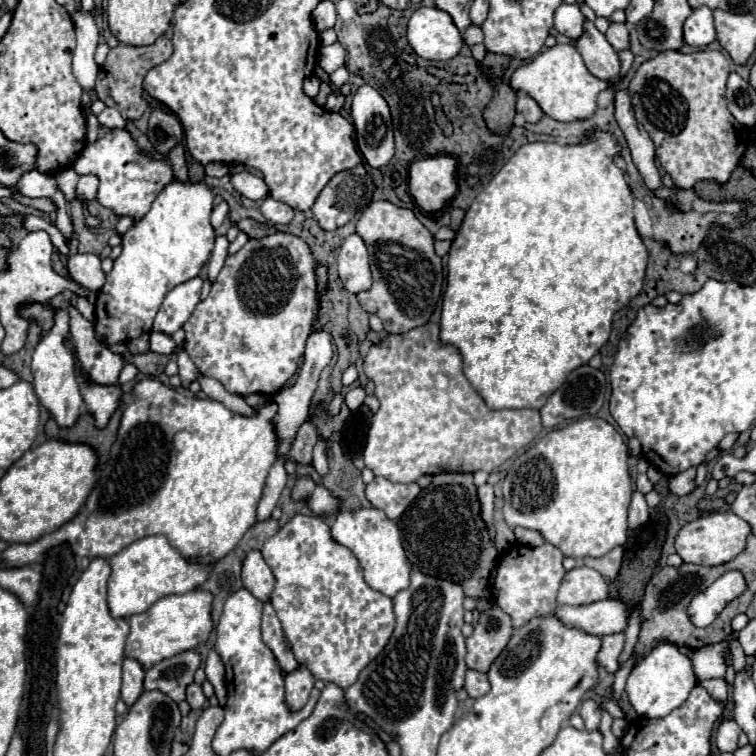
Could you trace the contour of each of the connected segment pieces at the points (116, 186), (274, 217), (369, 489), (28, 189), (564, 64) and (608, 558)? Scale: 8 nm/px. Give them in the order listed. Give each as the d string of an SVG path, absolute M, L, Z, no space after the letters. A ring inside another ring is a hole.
M110 130L94 144L86 144L74 162L74 170L76 174L96 174L100 178L100 204L114 210L118 216L134 216L136 220L150 210L150 204L156 200L158 192L172 180L170 164L144 154L126 130Z
M272 196L264 198L260 212L270 224L288 224L294 218L294 210L288 204L274 200Z
M374 478L366 486L366 498L374 508L380 508L390 520L398 520L408 504L420 494L418 484L394 484L386 478Z
M26 172L22 176L22 180L18 182L18 190L20 190L20 194L30 196L30 198L48 196L54 202L66 202L62 192L56 188L56 180L52 176L40 174L40 172Z
M556 44L552 48L546 48L538 56L534 56L528 64L520 66L512 78L510 86L514 90L528 92L544 110L546 116L558 120L558 122L574 122L574 120L586 120L592 118L596 112L596 96L598 92L606 90L610 86L608 80L600 80L592 76L578 54L574 44Z
M622 546L610 550L606 556L600 556L600 558L584 558L582 560L586 566L598 570L602 576L614 580L618 576L618 570L620 570L620 564L622 564Z

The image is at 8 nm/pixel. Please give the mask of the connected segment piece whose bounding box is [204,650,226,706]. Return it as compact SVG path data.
M210 650L208 658L206 658L206 664L204 664L204 670L206 670L206 678L208 682L214 686L216 690L216 698L220 700L220 704L224 706L226 704L226 688L224 688L224 664L220 660L220 656Z

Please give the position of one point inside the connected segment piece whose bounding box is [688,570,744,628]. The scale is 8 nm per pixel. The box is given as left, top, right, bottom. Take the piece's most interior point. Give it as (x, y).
(703, 610)

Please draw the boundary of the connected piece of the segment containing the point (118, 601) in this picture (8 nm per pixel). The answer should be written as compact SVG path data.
M148 536L132 542L122 552L108 560L112 574L108 578L108 608L114 618L130 618L134 614L146 612L156 600L170 594L186 594L200 586L208 574L210 566L192 564L182 558L168 542L166 536Z

